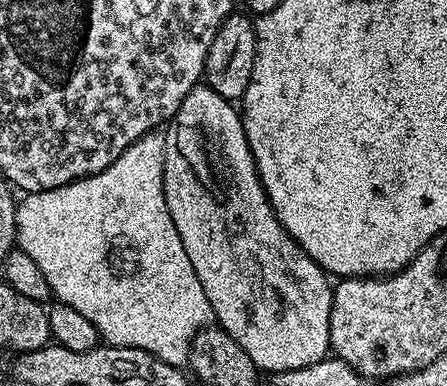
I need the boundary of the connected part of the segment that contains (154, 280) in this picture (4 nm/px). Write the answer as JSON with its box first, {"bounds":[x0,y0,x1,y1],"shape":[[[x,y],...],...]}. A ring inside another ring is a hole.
{"bounds":[16,131,214,369],"shape":[[[159,131],[147,132],[106,170],[54,190],[29,192],[23,199],[16,205],[16,244],[41,268],[53,297],[90,318],[105,345],[146,350],[154,358],[183,369],[192,339],[209,327],[214,317],[210,298],[190,266],[186,246],[182,246],[174,218],[170,218],[170,206],[166,206],[164,136]]]}

